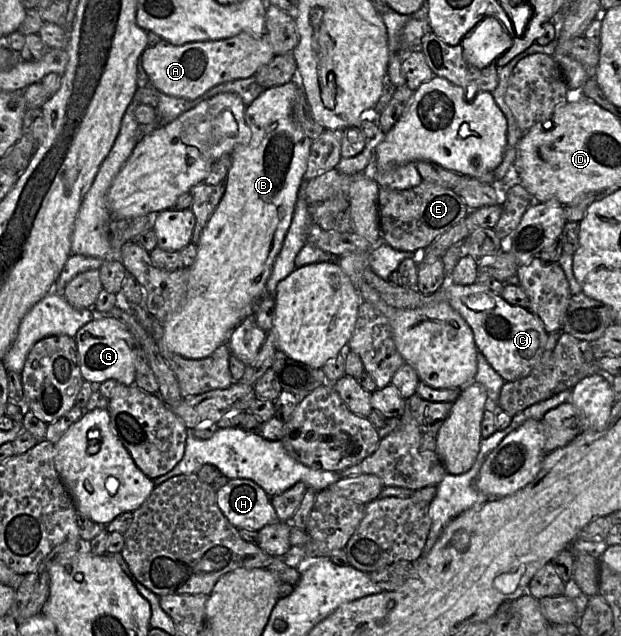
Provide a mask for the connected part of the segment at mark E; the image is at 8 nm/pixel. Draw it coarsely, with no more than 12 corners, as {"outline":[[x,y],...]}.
{"outline":[[424,180],[380,187],[382,242],[426,248],[469,214],[457,192]]}

